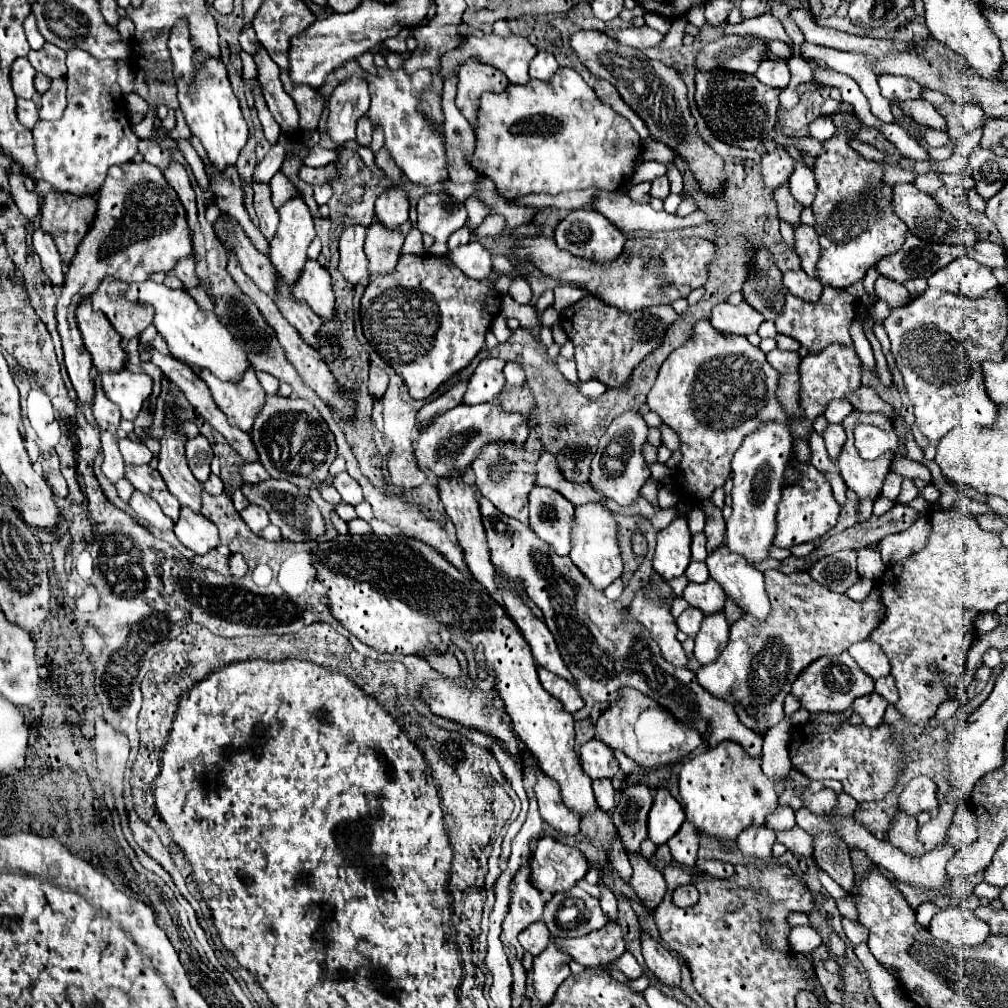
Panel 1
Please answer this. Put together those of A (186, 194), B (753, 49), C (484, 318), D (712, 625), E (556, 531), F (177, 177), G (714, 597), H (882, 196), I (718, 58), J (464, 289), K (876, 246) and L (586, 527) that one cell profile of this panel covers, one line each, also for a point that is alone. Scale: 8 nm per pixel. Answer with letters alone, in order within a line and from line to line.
A F
B I
C J
D
E
G
H K
L

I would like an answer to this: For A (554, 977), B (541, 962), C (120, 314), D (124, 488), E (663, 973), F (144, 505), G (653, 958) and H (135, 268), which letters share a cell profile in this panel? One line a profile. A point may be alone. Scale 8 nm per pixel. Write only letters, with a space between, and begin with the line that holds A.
A B
C
D
E G
F
H

